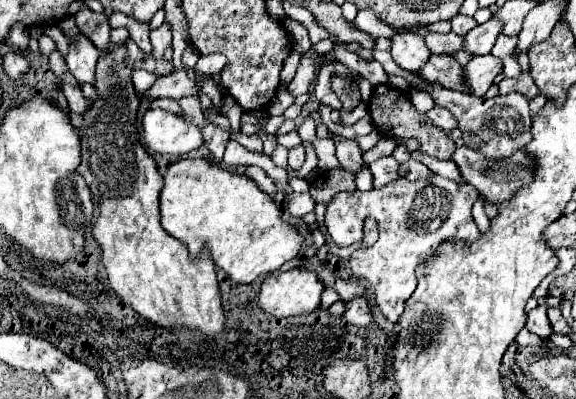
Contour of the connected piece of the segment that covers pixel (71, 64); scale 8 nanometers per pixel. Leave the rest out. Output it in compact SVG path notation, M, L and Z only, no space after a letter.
M69 16L61 22L61 30L73 38L69 56L65 58L69 72L77 78L79 84L85 84L85 82L93 84L95 66L97 66L97 60L99 60L97 48L85 36L79 34L79 30L75 28L73 16Z

